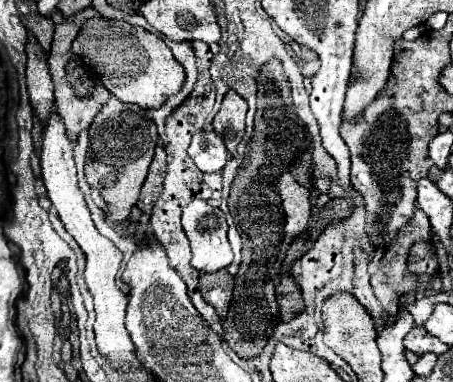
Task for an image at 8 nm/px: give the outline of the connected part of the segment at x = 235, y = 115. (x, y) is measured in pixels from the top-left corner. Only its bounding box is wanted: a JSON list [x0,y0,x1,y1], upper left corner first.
[214,89,248,155]

